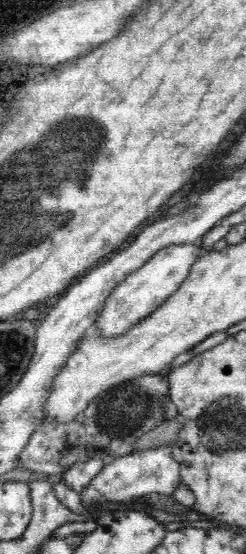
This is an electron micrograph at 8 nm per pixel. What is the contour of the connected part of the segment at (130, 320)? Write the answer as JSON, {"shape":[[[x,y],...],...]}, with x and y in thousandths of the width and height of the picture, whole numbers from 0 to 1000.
{"shape":[[[813,440],[683,442],[650,449],[598,469],[589,478],[565,480],[545,491],[520,493],[435,534],[423,552],[390,572],[374,596],[398,594],[415,608],[492,608],[565,579],[606,572],[764,498],[776,480],[809,462],[833,457]]]}

